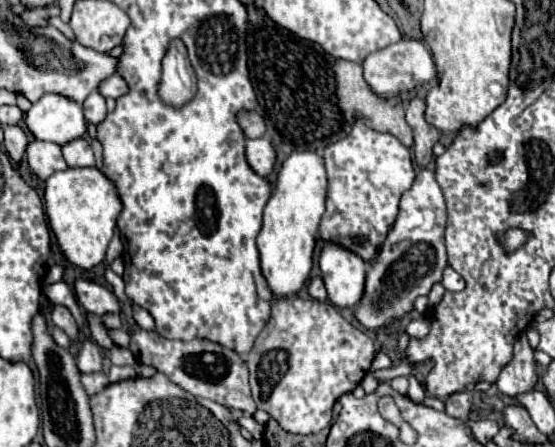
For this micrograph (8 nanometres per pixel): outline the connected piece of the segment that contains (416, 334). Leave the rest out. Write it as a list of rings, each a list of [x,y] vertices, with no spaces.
[[[419,317],[419,319],[415,319],[415,321],[411,321],[411,323],[407,325],[405,333],[407,333],[409,337],[413,337],[413,339],[423,339],[423,337],[429,335],[429,321],[427,321],[425,317]]]

